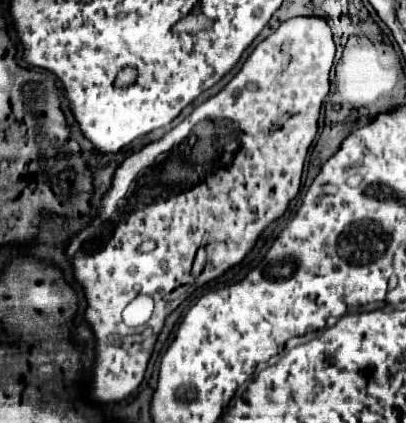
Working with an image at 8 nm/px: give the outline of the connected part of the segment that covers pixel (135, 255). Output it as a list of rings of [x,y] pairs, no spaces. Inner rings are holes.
[[[292,18],[284,22],[274,34],[262,40],[252,56],[244,62],[242,70],[228,82],[228,86],[200,104],[186,120],[182,120],[176,128],[172,128],[162,140],[144,146],[140,152],[128,156],[122,166],[116,170],[112,188],[102,200],[100,216],[82,230],[66,248],[68,258],[74,264],[76,278],[84,286],[88,308],[86,320],[92,324],[98,336],[98,360],[94,368],[94,390],[92,394],[98,400],[114,402],[132,394],[146,374],[146,364],[152,356],[158,334],[164,328],[166,316],[178,308],[180,300],[168,302],[166,296],[178,286],[188,286],[190,290],[210,282],[214,270],[214,278],[220,278],[232,266],[240,264],[246,254],[254,248],[258,236],[264,232],[268,224],[278,220],[290,200],[300,190],[300,178],[304,160],[312,140],[318,130],[318,116],[322,102],[330,90],[330,68],[334,62],[334,40],[328,24],[320,18]],[[288,42],[288,56],[282,54],[282,44]],[[282,114],[288,114],[286,124],[282,128],[272,130],[274,120]],[[144,240],[154,240],[156,248],[152,252],[138,252],[138,246]],[[204,246],[208,252],[208,260],[198,278],[190,274],[196,250]],[[148,270],[152,270],[152,282],[148,290]],[[138,294],[152,296],[156,306],[152,318],[140,328],[126,328],[122,322],[122,310],[128,306],[132,298]],[[112,334],[118,334],[120,340],[110,340]]]

